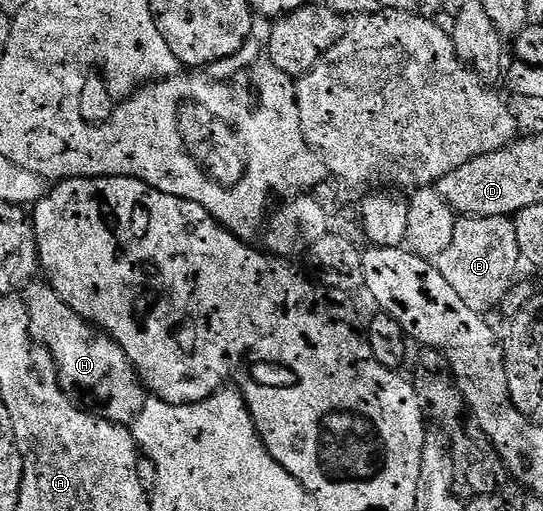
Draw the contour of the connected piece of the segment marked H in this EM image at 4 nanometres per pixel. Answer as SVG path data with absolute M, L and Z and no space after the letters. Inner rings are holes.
M31 280L25 289L24 300L31 334L40 345L42 340L43 347L47 349L43 350L54 361L59 385L71 394L83 393L86 397L95 397L102 404L101 416L109 421L133 422L146 404L148 393L139 381L138 372L134 370L128 355L124 355L122 348L107 333L76 315L76 311L72 311L72 307L68 307L68 303L64 303L64 299L60 299L60 295L56 295L45 280Z

